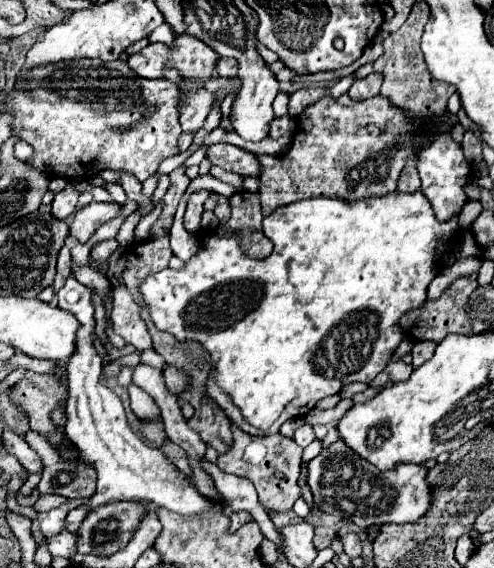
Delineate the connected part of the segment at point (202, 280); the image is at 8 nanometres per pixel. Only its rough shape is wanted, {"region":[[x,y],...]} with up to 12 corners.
{"region":[[300,200],[140,282],[266,432],[370,384],[458,216]]}

